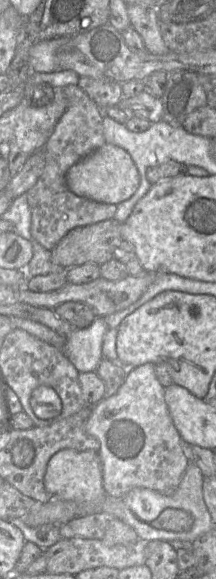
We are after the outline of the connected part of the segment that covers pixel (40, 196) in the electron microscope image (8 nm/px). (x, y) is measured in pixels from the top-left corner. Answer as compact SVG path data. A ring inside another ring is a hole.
M78 86L61 89L68 100L67 108L43 146L45 166L37 182L27 192L31 214L31 235L51 251L71 230L114 218L117 206L79 197L71 192L65 180L70 167L106 143L103 132L103 110Z

